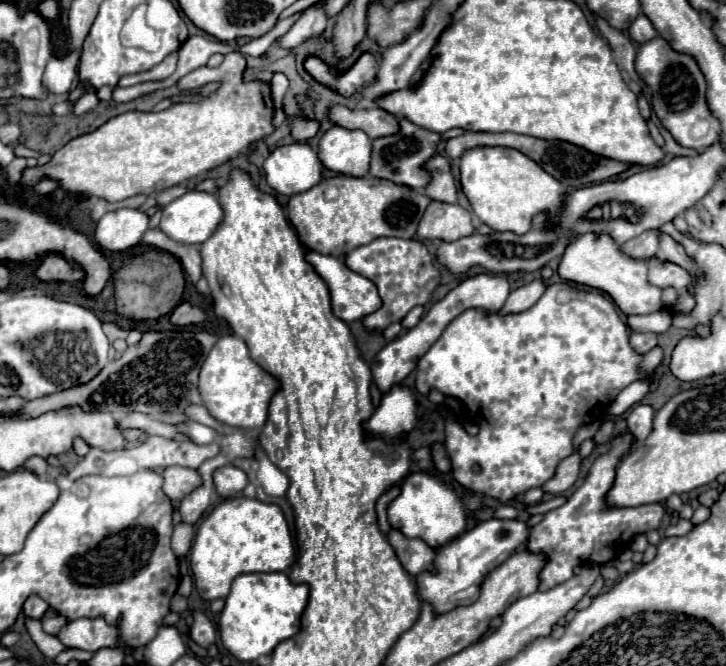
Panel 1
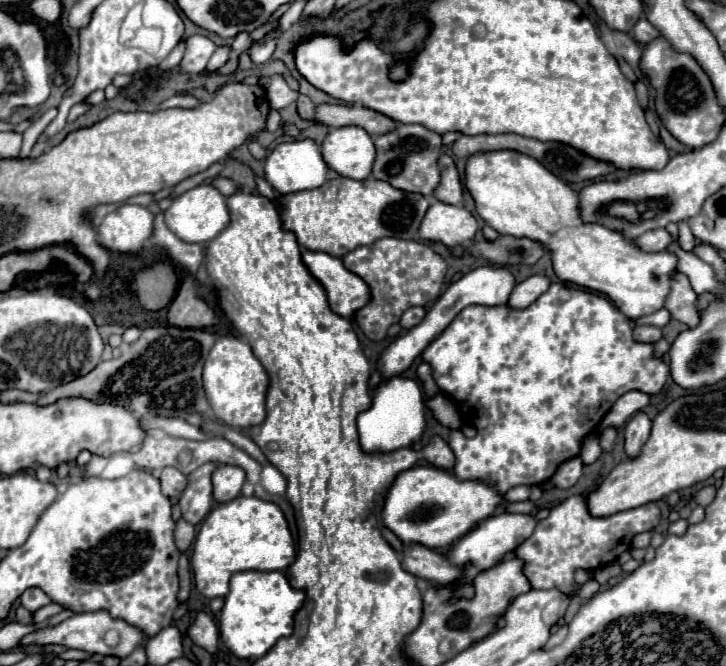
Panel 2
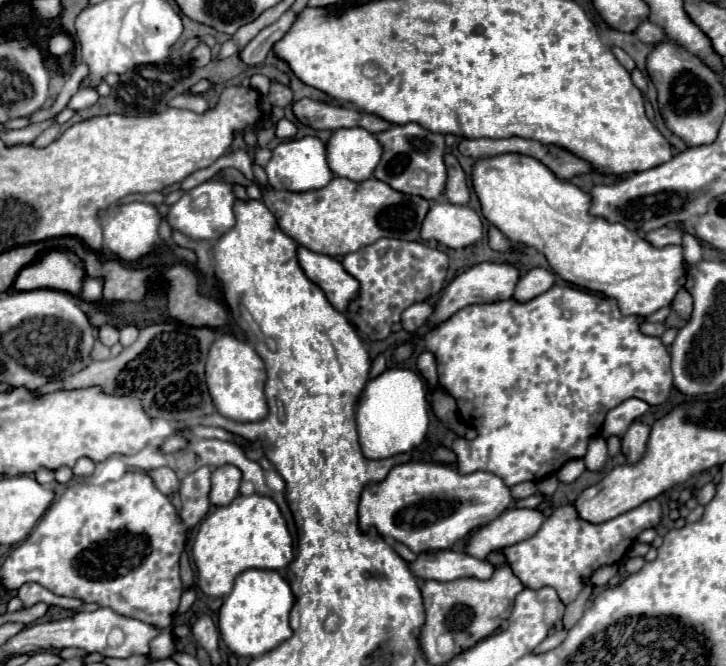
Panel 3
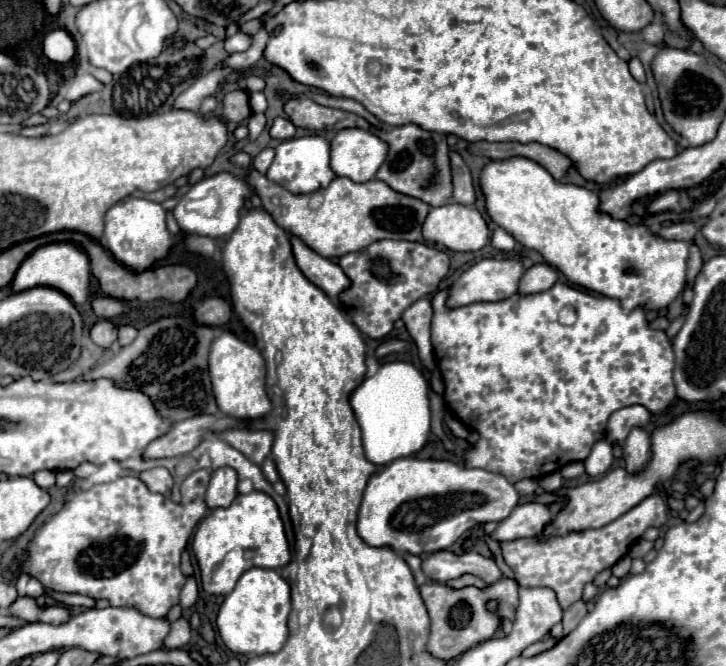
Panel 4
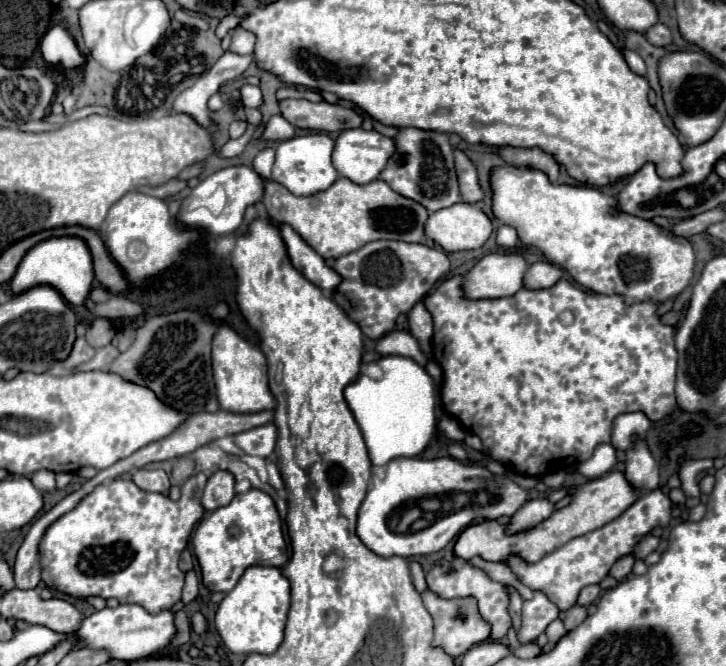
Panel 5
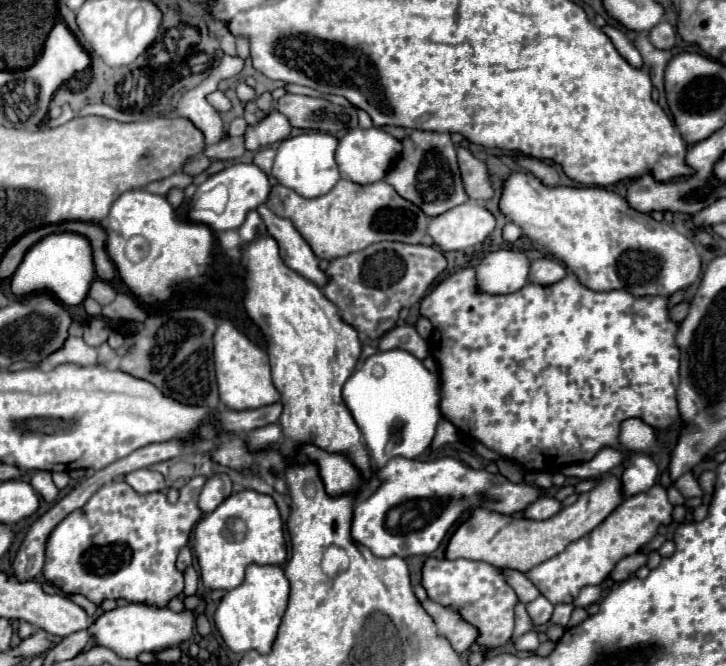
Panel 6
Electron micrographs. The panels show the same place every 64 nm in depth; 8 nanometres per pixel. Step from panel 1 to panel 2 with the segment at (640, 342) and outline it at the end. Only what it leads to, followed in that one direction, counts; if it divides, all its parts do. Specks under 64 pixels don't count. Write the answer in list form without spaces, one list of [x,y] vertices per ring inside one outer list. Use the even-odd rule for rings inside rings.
[[[636,326],[634,328],[634,340],[636,342],[648,342],[654,344],[662,338],[662,330],[654,328],[654,326]]]

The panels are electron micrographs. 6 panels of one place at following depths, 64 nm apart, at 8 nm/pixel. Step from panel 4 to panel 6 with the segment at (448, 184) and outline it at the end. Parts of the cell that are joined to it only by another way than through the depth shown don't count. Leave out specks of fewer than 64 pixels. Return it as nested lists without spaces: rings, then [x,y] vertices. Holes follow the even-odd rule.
[[[412,130],[402,140],[402,154],[394,160],[384,180],[406,200],[420,206],[428,216],[438,216],[468,200],[456,162],[456,148],[448,132]]]

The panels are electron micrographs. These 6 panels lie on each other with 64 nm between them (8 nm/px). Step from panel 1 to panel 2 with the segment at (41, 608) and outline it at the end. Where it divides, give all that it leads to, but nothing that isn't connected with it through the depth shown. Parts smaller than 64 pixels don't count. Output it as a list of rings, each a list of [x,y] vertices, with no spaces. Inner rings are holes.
[[[30,588],[30,590],[26,590],[24,594],[22,594],[22,598],[20,598],[20,604],[24,606],[24,608],[28,608],[30,612],[36,612],[38,608],[42,608],[42,606],[46,606],[46,604],[50,604],[52,600],[42,592],[42,590],[38,590],[38,588]]]

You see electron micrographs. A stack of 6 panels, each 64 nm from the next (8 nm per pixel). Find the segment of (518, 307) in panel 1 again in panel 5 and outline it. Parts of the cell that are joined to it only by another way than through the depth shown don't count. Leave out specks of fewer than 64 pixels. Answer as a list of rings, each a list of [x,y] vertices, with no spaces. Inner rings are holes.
[[[540,260],[536,264],[532,264],[526,274],[524,274],[524,288],[528,290],[542,290],[542,288],[550,288],[552,284],[556,284],[562,278],[562,270],[546,260]]]

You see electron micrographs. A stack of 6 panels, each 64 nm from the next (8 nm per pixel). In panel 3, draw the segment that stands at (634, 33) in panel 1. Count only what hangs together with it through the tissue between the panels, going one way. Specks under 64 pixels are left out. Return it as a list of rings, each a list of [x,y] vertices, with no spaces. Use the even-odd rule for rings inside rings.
[[[644,20],[644,22],[634,30],[634,34],[636,34],[638,40],[644,42],[644,44],[658,44],[658,42],[662,42],[662,38],[664,38],[662,28],[658,28],[656,24],[652,24],[652,22],[648,22],[648,20]]]

